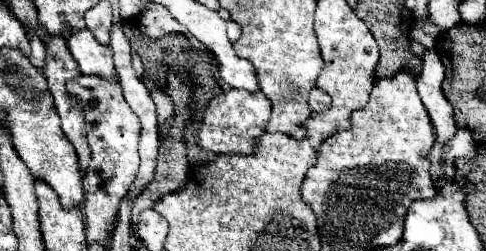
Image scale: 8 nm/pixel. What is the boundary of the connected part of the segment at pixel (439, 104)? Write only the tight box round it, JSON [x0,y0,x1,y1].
[417,49,457,141]

